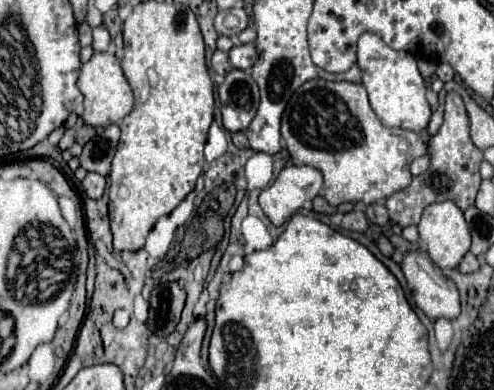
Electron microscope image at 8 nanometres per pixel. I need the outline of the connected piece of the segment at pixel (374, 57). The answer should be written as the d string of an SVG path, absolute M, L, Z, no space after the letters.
M372 32L358 38L358 66L362 70L362 84L368 92L370 106L384 126L404 126L412 132L424 132L430 122L430 106L426 100L426 86L416 68L416 58L410 52L396 52Z

